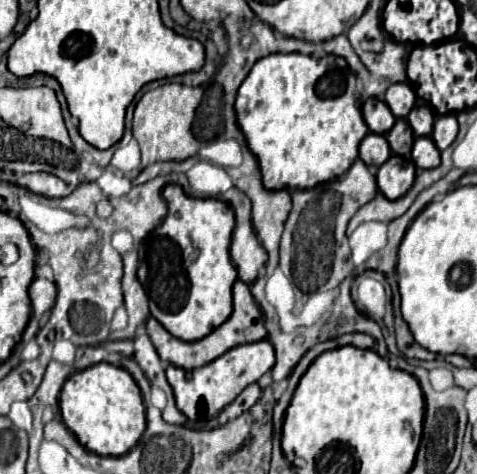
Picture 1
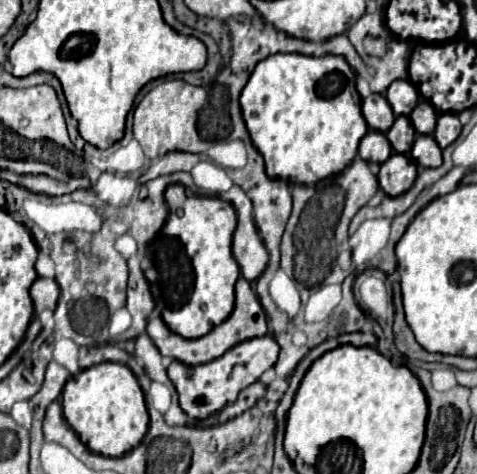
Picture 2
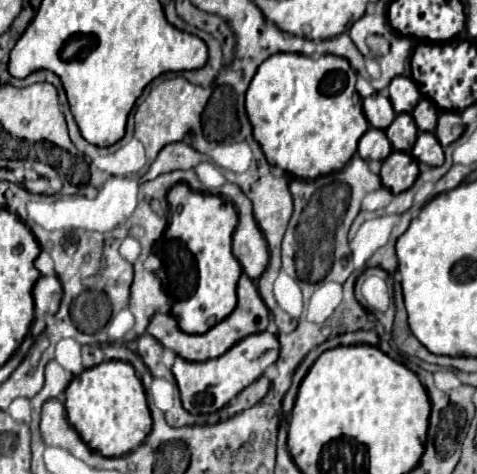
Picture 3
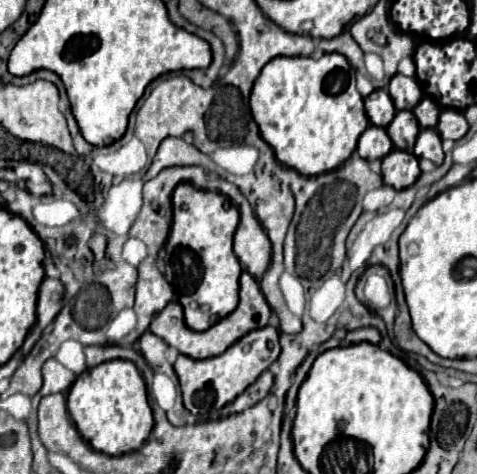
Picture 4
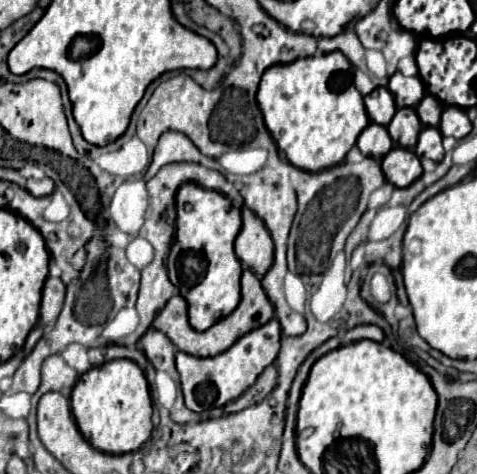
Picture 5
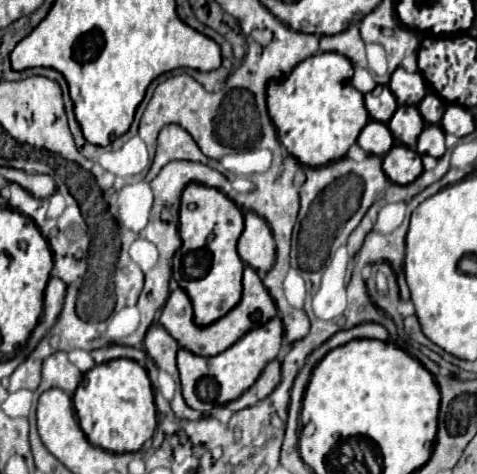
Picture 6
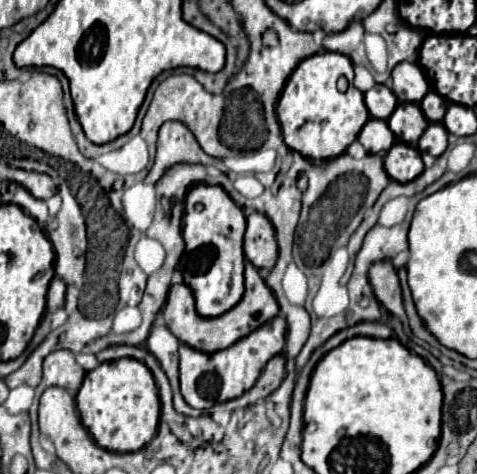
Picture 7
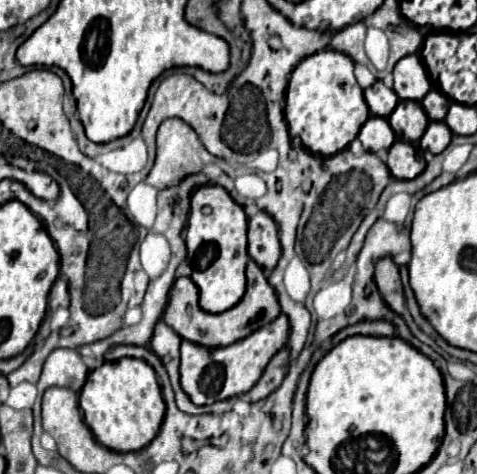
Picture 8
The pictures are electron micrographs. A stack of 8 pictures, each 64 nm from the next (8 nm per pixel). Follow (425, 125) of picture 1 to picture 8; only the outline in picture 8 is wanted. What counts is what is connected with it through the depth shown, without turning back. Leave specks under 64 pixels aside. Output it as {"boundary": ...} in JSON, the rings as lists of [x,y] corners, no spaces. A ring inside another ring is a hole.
{"boundary":[[[440,90],[428,92],[428,96],[424,96],[424,100],[422,100],[422,106],[430,120],[444,120],[450,104],[452,104],[452,100],[448,100],[448,96],[444,96]]]}

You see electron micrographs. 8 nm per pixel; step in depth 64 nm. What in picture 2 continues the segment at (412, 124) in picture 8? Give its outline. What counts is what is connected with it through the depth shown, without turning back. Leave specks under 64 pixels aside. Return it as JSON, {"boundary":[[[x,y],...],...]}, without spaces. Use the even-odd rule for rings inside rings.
{"boundary":[[[398,116],[396,124],[392,124],[392,128],[386,132],[386,138],[390,140],[396,152],[408,154],[416,140],[416,130],[412,128],[412,122],[408,120],[408,116]]]}

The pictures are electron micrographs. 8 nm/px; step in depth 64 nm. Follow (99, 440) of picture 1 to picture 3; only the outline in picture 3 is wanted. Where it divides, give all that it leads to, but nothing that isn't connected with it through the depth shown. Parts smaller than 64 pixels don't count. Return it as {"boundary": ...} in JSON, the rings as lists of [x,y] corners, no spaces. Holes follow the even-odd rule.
{"boundary":[[[110,360],[86,368],[66,388],[66,412],[82,440],[102,456],[122,456],[136,450],[152,430],[144,386],[132,364]]]}

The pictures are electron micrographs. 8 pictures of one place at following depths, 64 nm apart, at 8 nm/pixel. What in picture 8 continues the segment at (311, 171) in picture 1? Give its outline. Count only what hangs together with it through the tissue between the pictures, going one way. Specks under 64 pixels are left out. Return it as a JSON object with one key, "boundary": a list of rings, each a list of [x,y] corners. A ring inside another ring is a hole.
{"boundary":[[[332,48],[304,58],[294,68],[286,88],[284,116],[290,126],[290,134],[300,136],[302,144],[310,152],[318,156],[332,156],[344,150],[358,136],[362,124],[370,118],[362,88],[354,78],[352,58]]]}

